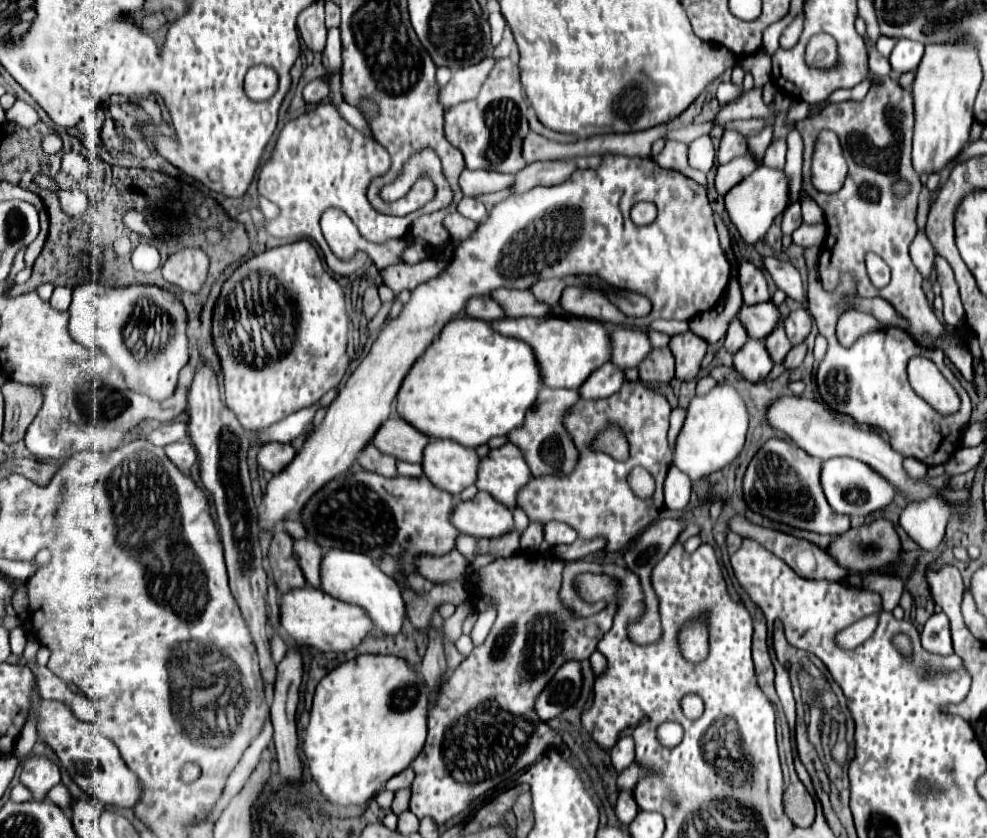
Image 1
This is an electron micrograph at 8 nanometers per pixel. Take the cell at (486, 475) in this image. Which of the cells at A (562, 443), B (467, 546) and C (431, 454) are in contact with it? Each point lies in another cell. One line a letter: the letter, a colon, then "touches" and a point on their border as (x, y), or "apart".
A: touches (523, 457)
B: apart
C: touches (477, 471)

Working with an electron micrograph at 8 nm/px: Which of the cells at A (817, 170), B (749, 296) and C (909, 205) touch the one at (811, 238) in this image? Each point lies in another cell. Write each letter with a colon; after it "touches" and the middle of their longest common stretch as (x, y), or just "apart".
A: apart
B: apart
C: touches (827, 233)

